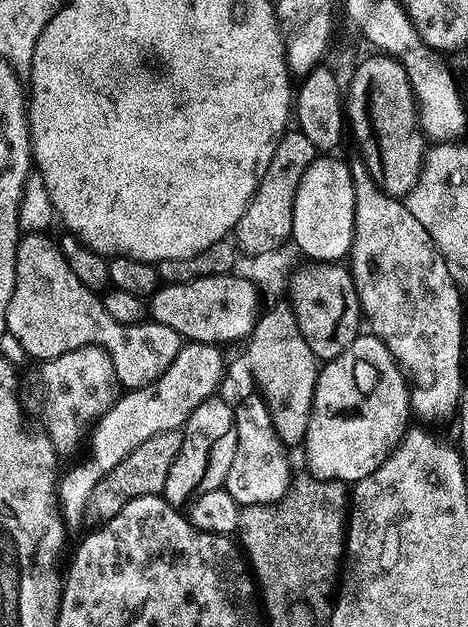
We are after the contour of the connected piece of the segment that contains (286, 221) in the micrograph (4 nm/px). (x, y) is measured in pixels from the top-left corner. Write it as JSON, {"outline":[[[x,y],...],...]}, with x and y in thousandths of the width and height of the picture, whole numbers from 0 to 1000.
{"outline":[[[641,207],[611,209],[579,246],[579,258],[528,329],[519,348],[511,348],[502,365],[502,388],[517,404],[549,407],[605,392],[624,378],[624,341],[630,330],[630,309],[645,289],[650,273],[682,249],[673,233]]]}

